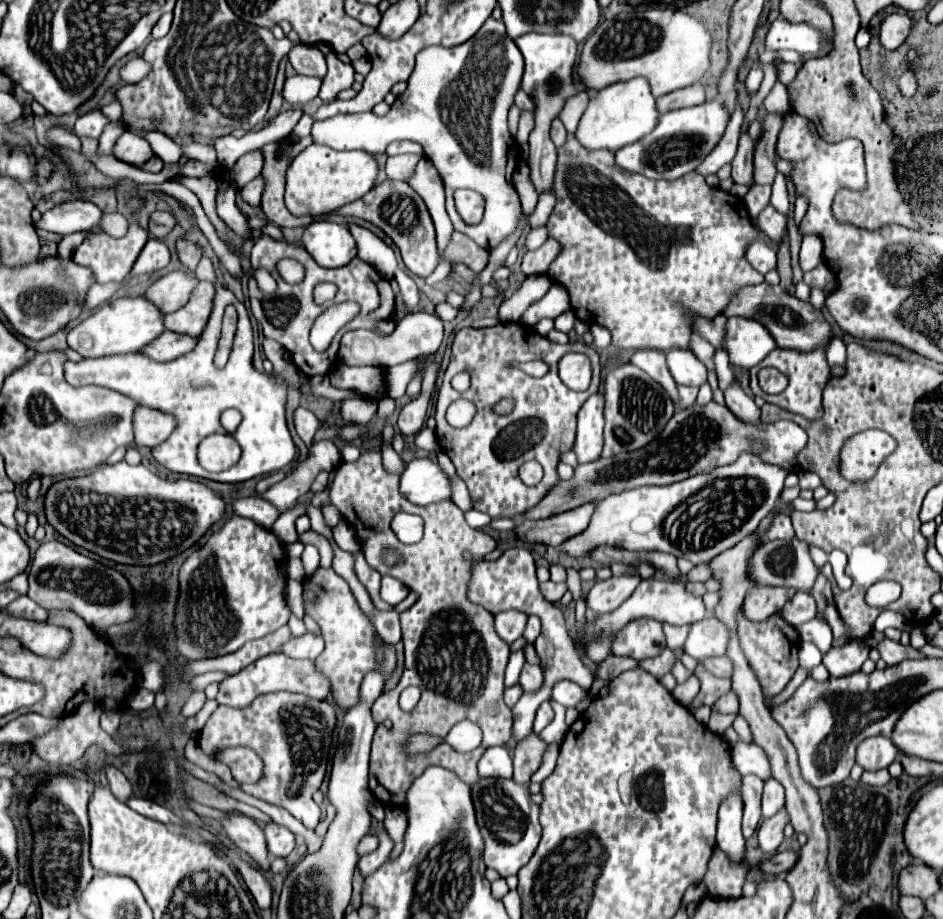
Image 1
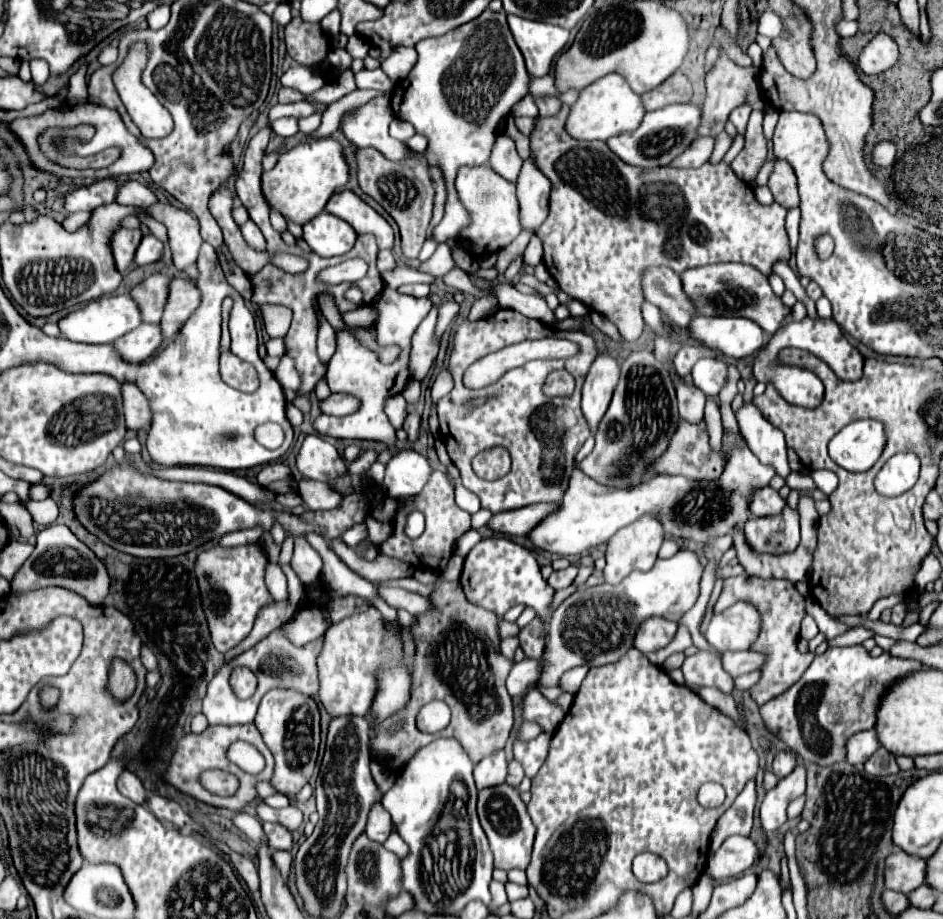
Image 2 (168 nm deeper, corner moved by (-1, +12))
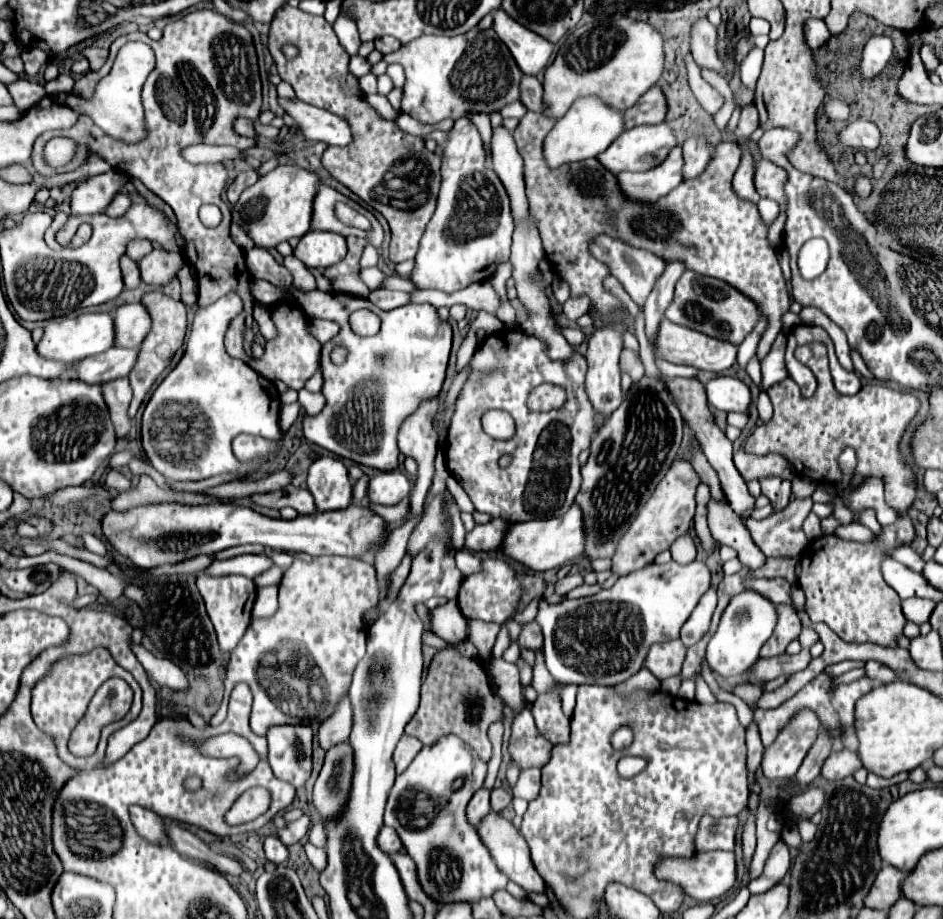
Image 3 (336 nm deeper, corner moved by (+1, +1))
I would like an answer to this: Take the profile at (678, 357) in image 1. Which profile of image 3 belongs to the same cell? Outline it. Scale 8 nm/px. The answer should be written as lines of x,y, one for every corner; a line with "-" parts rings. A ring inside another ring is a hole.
717,377
711,379
707,385
707,399
713,407
723,411
737,411
749,415
751,405
751,391
749,387
735,377

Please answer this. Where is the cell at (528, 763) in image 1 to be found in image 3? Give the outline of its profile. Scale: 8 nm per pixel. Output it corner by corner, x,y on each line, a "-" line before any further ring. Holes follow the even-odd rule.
497,787
497,789
491,791
491,809
495,813
501,813
509,803
511,803
511,795
505,789

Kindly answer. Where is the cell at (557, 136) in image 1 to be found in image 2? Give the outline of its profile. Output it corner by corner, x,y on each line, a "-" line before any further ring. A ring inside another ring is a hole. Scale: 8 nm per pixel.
535,98
535,104
539,108
539,116
541,118
555,116
561,110
561,102
557,98

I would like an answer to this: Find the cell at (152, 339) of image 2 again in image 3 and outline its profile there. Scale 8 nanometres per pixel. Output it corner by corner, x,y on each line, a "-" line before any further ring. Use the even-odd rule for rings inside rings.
111,347
105,353
81,359
73,363
71,377
85,381
85,383
99,383
99,381
111,381
117,377
129,375
133,363
137,359
135,349
115,349

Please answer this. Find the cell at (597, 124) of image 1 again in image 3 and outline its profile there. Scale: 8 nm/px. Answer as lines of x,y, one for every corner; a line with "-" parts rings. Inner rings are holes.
597,97
577,99
571,109
555,123
555,127
547,133
543,141
543,157
549,169
557,169
561,165
569,165
575,161
585,161
603,153
621,133
623,133
623,113
605,107

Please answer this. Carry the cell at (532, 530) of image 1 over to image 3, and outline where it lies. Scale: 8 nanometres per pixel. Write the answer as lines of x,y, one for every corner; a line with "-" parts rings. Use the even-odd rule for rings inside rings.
491,519
485,525
475,525
473,531
469,531
465,535
465,549
469,549
469,551
495,551
495,549
499,549
507,527
509,527
509,523
505,523
503,519

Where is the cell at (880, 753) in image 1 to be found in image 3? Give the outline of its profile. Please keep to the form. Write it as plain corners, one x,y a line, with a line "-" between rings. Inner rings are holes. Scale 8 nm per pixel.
841,749
841,751
833,751
833,755
829,755
823,761
821,775
829,781
837,781
837,779
845,779
845,777
853,775
853,771
859,767
861,767
859,755
855,751

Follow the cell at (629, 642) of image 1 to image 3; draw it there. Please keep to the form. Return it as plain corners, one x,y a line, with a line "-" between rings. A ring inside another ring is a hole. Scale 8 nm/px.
677,639
677,641
667,641
667,643
657,643
651,647
645,667
659,679
667,679
673,675
681,673
683,661
685,661
687,647

